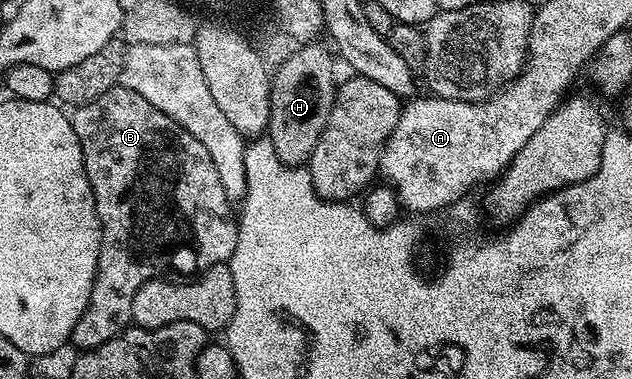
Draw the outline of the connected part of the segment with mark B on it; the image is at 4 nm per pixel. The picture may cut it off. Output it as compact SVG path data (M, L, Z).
M119 84L111 86L105 94L98 96L98 100L90 100L90 104L75 107L71 111L70 117L74 128L74 136L78 136L78 140L82 144L86 176L90 180L90 188L94 192L96 211L100 221L100 251L98 252L94 284L90 288L90 300L86 304L86 312L82 312L78 324L74 324L74 332L70 339L71 345L76 345L75 349L83 352L98 348L98 344L106 344L106 340L110 340L128 329L132 322L134 292L138 292L138 288L142 288L142 284L146 284L150 279L165 276L192 276L197 272L206 271L212 266L225 265L231 259L236 247L238 218L234 213L233 203L227 200L225 189L222 188L221 177L218 176L217 169L214 168L210 152L190 132L180 127L170 116L159 111L153 104L150 104L149 100L143 99L137 92L132 92L130 88Z

